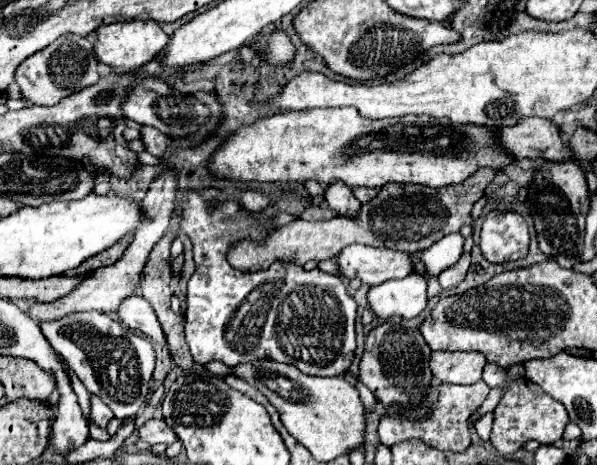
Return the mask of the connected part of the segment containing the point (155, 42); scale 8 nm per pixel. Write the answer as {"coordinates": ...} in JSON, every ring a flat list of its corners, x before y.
{"coordinates":[[124,20,124,22,114,22,114,24,104,24,96,28,98,40,94,44,94,52,98,60,108,64,116,72,136,72,140,66,148,64,160,48,168,42,168,34,158,26,156,20]]}

